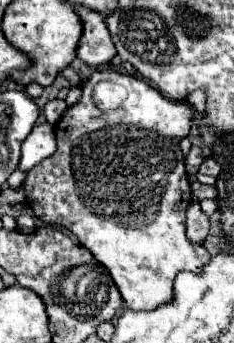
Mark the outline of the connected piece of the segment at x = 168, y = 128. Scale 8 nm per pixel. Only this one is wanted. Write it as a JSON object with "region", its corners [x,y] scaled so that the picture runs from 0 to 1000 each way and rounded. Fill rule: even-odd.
{"region":[[[410,204],[359,245],[350,292],[291,315],[239,362],[248,437],[145,484],[103,531],[111,589],[145,624],[205,647],[291,665],[350,717],[368,717],[419,764],[436,764],[496,822],[530,892],[556,904],[658,904],[744,875],[744,810],[778,787],[855,799],[897,764],[872,717],[821,711],[795,694],[795,612],[821,589],[803,507],[786,496],[786,455],[769,408],[803,397],[829,315],[795,292],[701,286],[667,257],[607,227],[521,216],[496,204]],[[427,233],[504,239],[538,257],[538,297],[470,327],[436,327],[393,297],[393,262]]]}

